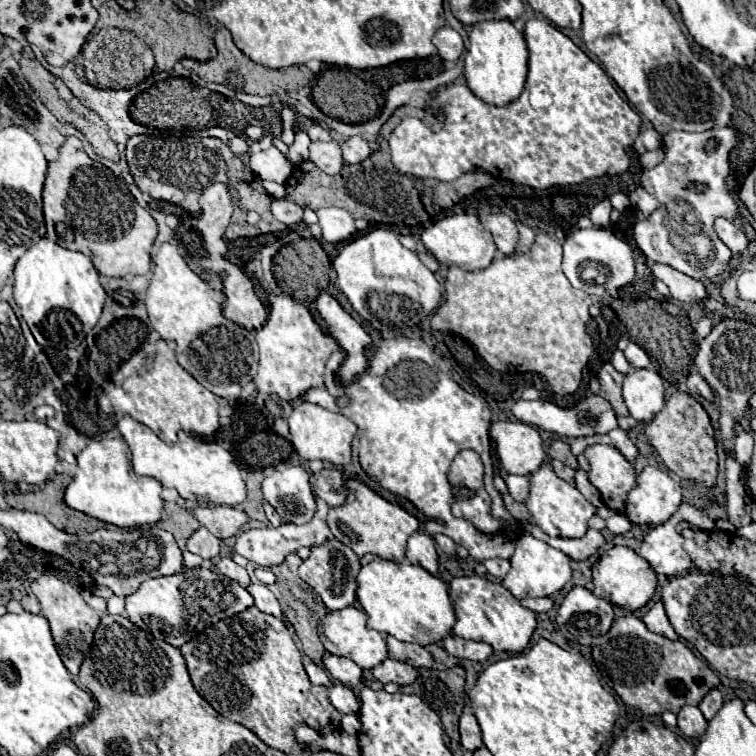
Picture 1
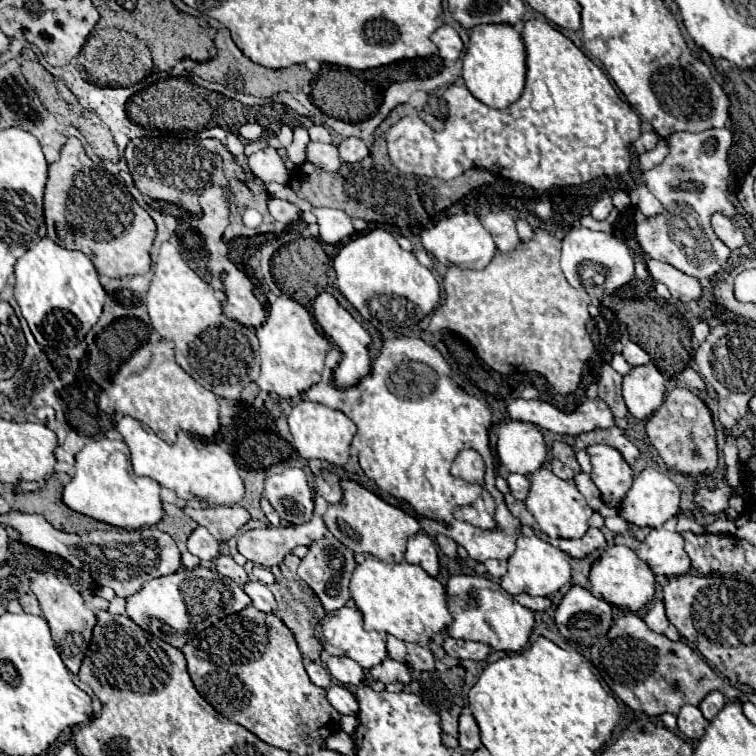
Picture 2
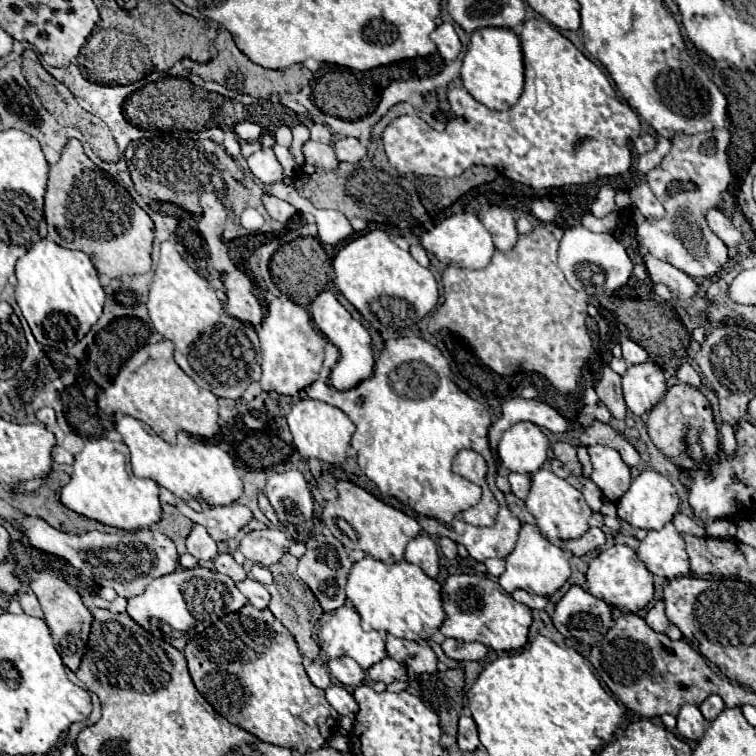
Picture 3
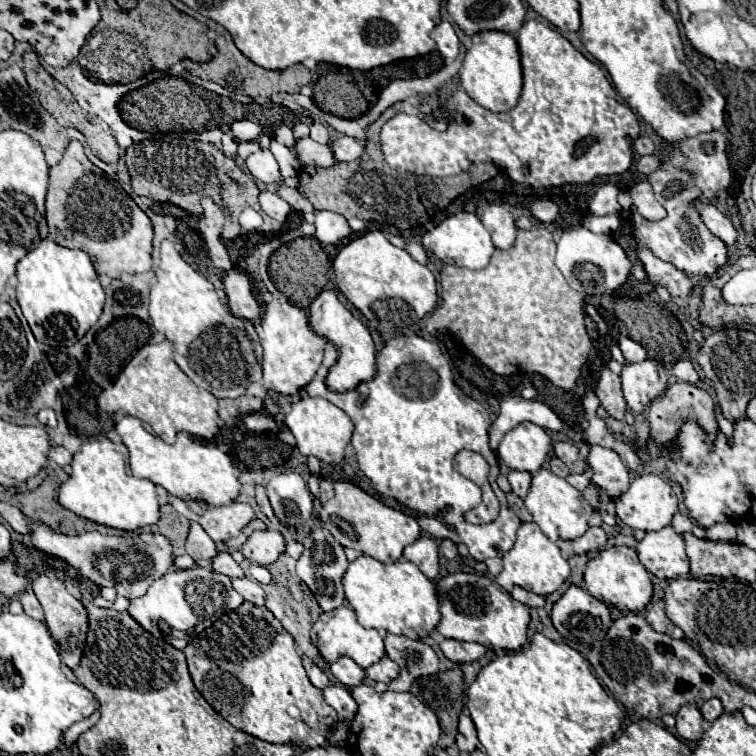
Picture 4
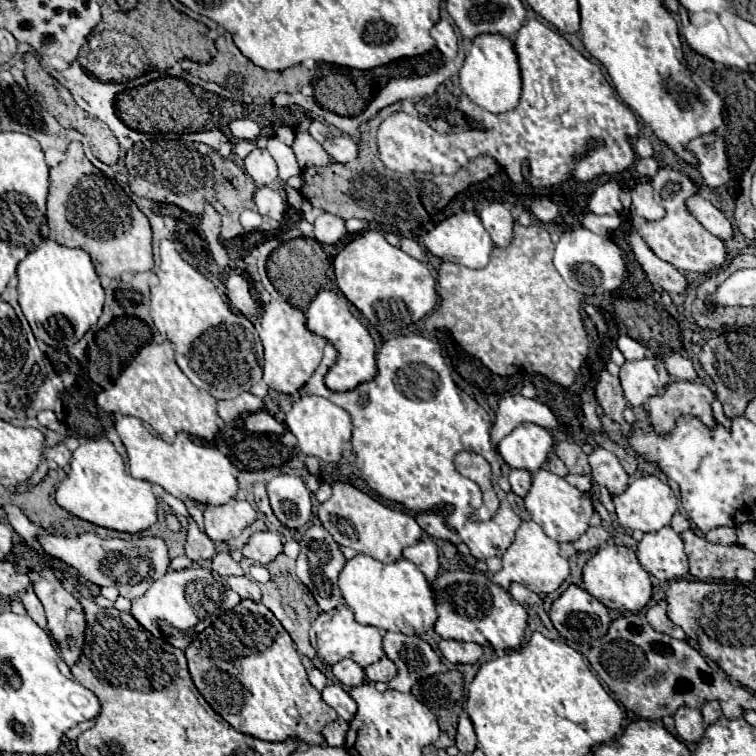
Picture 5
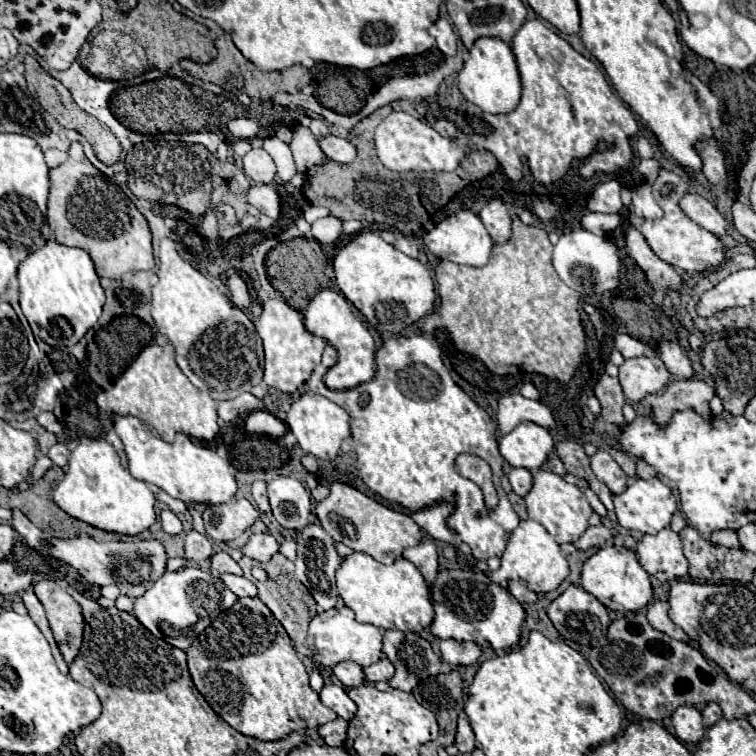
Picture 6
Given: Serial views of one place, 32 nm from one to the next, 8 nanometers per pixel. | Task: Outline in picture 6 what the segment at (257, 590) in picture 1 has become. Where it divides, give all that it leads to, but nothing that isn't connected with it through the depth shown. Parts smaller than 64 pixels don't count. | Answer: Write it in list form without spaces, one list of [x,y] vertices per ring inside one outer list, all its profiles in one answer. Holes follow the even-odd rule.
[[[218,574],[220,576],[220,580],[238,596],[238,598],[242,598],[242,596],[256,596],[256,586],[250,582],[250,580],[246,580],[244,576],[234,576],[234,574]]]

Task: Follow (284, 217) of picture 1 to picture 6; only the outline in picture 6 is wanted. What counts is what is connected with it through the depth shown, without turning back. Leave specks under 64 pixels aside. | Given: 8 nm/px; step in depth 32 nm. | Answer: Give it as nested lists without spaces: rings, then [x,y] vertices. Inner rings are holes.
[[[254,184],[244,192],[244,198],[254,208],[258,208],[262,214],[266,214],[268,218],[272,218],[272,220],[280,218],[280,196],[274,186],[266,186],[266,184],[256,186]]]

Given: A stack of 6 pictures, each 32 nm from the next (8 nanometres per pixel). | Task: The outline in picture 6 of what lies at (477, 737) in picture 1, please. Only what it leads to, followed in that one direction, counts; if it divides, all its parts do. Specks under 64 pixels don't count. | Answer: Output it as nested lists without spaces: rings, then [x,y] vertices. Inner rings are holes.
[[[460,712],[458,716],[458,734],[456,734],[456,748],[460,752],[472,752],[476,748],[476,738],[474,732],[470,728],[470,722],[466,718],[464,712]]]

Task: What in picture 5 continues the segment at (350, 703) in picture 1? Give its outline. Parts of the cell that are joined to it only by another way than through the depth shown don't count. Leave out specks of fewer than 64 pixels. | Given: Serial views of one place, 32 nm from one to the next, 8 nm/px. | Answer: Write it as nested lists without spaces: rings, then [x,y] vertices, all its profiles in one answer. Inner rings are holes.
[[[328,684],[324,690],[322,690],[322,700],[334,708],[338,712],[338,716],[342,720],[352,720],[354,714],[356,714],[356,702],[348,696],[348,692],[342,688],[342,686],[336,686],[336,684]]]

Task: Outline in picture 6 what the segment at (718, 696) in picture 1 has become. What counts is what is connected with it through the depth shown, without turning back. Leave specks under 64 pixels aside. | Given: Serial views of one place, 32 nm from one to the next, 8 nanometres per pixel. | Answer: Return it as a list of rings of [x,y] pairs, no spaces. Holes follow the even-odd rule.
[[[706,704],[706,708],[702,710],[702,718],[704,718],[704,728],[710,728],[714,726],[720,718],[722,718],[722,710],[718,704]]]

